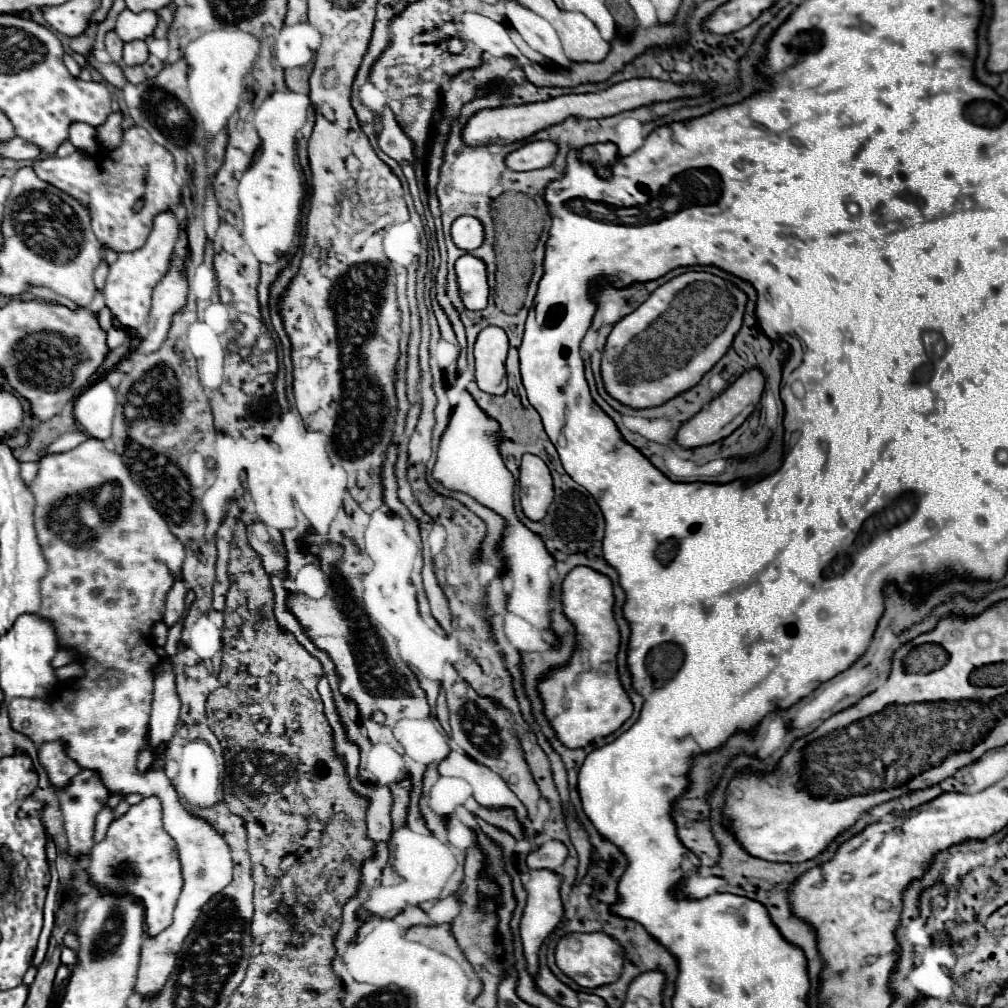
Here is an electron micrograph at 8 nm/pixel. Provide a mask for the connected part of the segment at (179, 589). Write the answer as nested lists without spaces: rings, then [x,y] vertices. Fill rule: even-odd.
[[[177,580],[177,584],[169,592],[167,604],[165,604],[163,622],[167,624],[167,628],[171,628],[173,624],[177,624],[177,620],[183,616],[183,610],[185,610],[185,594],[187,594],[187,590],[185,590],[183,580]]]

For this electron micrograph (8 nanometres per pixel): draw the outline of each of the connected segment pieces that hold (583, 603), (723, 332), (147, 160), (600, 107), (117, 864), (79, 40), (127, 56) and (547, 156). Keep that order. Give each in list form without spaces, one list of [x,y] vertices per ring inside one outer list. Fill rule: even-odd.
[[[573,568],[569,576],[565,576],[561,584],[561,604],[565,618],[575,626],[575,650],[567,664],[559,668],[551,668],[545,678],[537,682],[537,692],[543,702],[543,714],[549,720],[551,728],[557,734],[557,740],[565,748],[583,748],[591,744],[595,738],[609,736],[615,732],[633,712],[633,704],[629,702],[629,696],[625,694],[615,666],[615,654],[619,648],[619,630],[617,622],[613,618],[613,588],[611,580],[599,572],[593,572],[591,568]]]
[[[689,270],[667,280],[657,290],[653,290],[641,306],[637,306],[631,314],[623,316],[607,336],[601,354],[601,380],[607,394],[629,408],[643,410],[661,406],[667,400],[691,390],[731,348],[735,334],[743,326],[745,306],[747,294],[741,288],[737,288],[733,282],[727,282],[725,296],[725,290],[709,272]]]
[[[129,126],[123,132],[121,146],[117,146],[113,150],[99,148],[97,154],[87,154],[83,150],[75,150],[73,154],[69,154],[65,158],[41,158],[41,160],[35,160],[33,170],[41,180],[59,188],[61,192],[69,194],[71,198],[75,198],[77,202],[81,202],[83,206],[89,208],[91,228],[93,228],[93,234],[97,236],[99,244],[103,246],[103,250],[129,252],[129,250],[141,248],[147,242],[147,236],[153,228],[153,218],[167,210],[175,212],[179,206],[181,186],[175,182],[173,154],[169,150],[165,150],[163,146],[159,146],[149,136],[149,132],[145,132],[145,128],[141,128],[141,126]],[[137,200],[143,200],[143,206],[139,212],[133,210]]]
[[[633,78],[623,80],[619,84],[609,86],[607,90],[599,90],[593,94],[565,94],[559,98],[551,98],[547,102],[535,102],[535,104],[519,104],[519,106],[501,106],[501,108],[485,108],[473,114],[467,124],[461,130],[461,140],[465,146],[483,146],[483,144],[509,144],[515,140],[527,140],[535,132],[559,124],[569,116],[579,118],[605,118],[613,116],[625,110],[635,110],[645,104],[661,102],[661,100],[673,100],[681,96],[697,96],[701,94],[699,84],[673,84],[673,82],[661,82],[653,78]]]
[[[143,798],[139,804],[131,806],[127,814],[115,818],[109,824],[105,840],[97,842],[91,848],[91,862],[87,868],[89,882],[95,884],[101,892],[119,894],[119,888],[123,888],[127,890],[125,894],[141,902],[145,910],[143,928],[151,938],[171,926],[173,910],[183,888],[177,846],[175,840],[163,830],[161,814],[161,802],[157,798]],[[121,866],[125,870],[121,870]]]
[[[89,24],[89,28],[81,36],[71,38],[71,44],[69,44],[71,50],[79,52],[79,54],[89,54],[93,48],[93,42],[95,42],[95,32],[97,32],[97,24]]]
[[[133,40],[123,46],[123,64],[135,66],[135,64],[143,64],[147,58],[149,58],[149,50],[143,40]]]
[[[529,140],[525,142],[521,148],[509,152],[505,156],[505,164],[511,170],[535,170],[535,168],[545,168],[553,162],[557,154],[557,146],[553,142],[537,142],[537,140]]]

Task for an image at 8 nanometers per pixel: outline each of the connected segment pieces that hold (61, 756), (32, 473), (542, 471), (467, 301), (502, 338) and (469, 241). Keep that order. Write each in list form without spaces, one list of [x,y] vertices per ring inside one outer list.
[[[43,744],[37,752],[39,756],[39,764],[45,768],[49,782],[57,788],[57,790],[65,790],[71,782],[71,778],[81,772],[81,768],[77,768],[77,764],[73,764],[73,760],[69,760],[69,756],[65,756],[65,750],[61,748],[61,744]]]
[[[37,462],[21,464],[21,478],[23,478],[25,486],[31,486],[31,482],[33,482],[33,480],[35,480],[35,476],[37,476],[37,468],[39,468],[39,464],[37,464]]]
[[[525,454],[521,458],[519,500],[523,514],[533,522],[543,520],[549,504],[553,502],[553,480],[549,476],[549,468],[533,454]]]
[[[465,254],[455,262],[455,276],[457,276],[457,286],[459,286],[463,306],[467,310],[485,308],[489,300],[485,264],[479,258]]]
[[[487,326],[477,334],[475,356],[475,380],[479,390],[487,394],[505,392],[505,352],[509,348],[507,334],[497,326]]]
[[[461,216],[451,224],[451,240],[457,248],[471,252],[483,244],[483,226],[473,216]]]

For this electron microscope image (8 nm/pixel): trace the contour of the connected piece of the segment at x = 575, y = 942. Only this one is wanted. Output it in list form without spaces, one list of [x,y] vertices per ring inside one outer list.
[[[595,932],[595,934],[565,934],[557,942],[555,962],[557,962],[559,970],[565,976],[569,976],[575,984],[579,984],[585,990],[593,990],[593,988],[611,984],[611,982],[615,982],[621,976],[623,952],[621,952],[621,946],[611,936],[605,936],[603,932]]]

